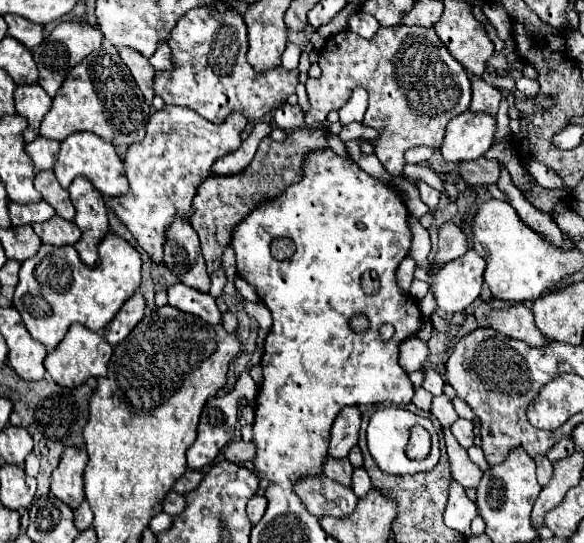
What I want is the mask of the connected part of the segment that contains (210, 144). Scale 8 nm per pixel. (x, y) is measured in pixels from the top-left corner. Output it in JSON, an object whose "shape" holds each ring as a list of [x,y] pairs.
{"shape":[[[165,105],[161,111],[153,113],[149,123],[147,123],[147,135],[141,143],[135,143],[129,147],[127,151],[127,159],[125,159],[125,173],[129,179],[129,193],[121,195],[121,197],[105,197],[107,207],[111,207],[115,211],[115,215],[127,225],[127,229],[133,233],[133,237],[137,239],[137,243],[149,253],[149,257],[157,263],[163,263],[163,243],[165,243],[165,229],[169,227],[169,223],[173,221],[173,217],[185,215],[185,219],[189,219],[191,211],[191,201],[193,195],[197,193],[199,183],[203,183],[209,175],[211,175],[211,165],[227,155],[233,153],[235,149],[239,149],[241,145],[241,131],[247,125],[247,117],[239,115],[239,113],[231,113],[229,119],[225,119],[223,123],[211,123],[205,121],[205,125],[201,125],[201,115],[197,115],[193,109],[185,109],[185,107],[171,107]]]}

